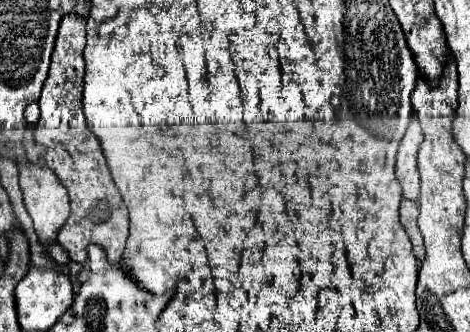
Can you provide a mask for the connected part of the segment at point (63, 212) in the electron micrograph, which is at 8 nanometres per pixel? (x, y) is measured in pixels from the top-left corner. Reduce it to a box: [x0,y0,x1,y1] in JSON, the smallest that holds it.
[18,163,70,243]

